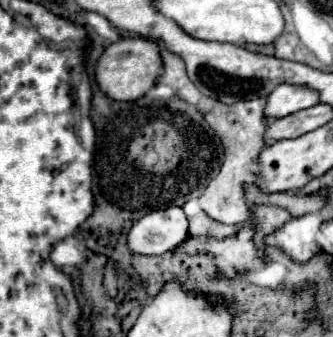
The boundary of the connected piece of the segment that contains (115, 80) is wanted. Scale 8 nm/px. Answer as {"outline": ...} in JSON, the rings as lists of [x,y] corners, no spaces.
{"outline":[[[130,37],[130,39],[120,39],[104,49],[104,53],[100,55],[100,59],[94,67],[94,75],[96,75],[96,83],[98,83],[100,91],[106,93],[110,99],[136,101],[154,87],[160,67],[162,67],[162,59],[160,59],[158,45],[148,39]]]}

